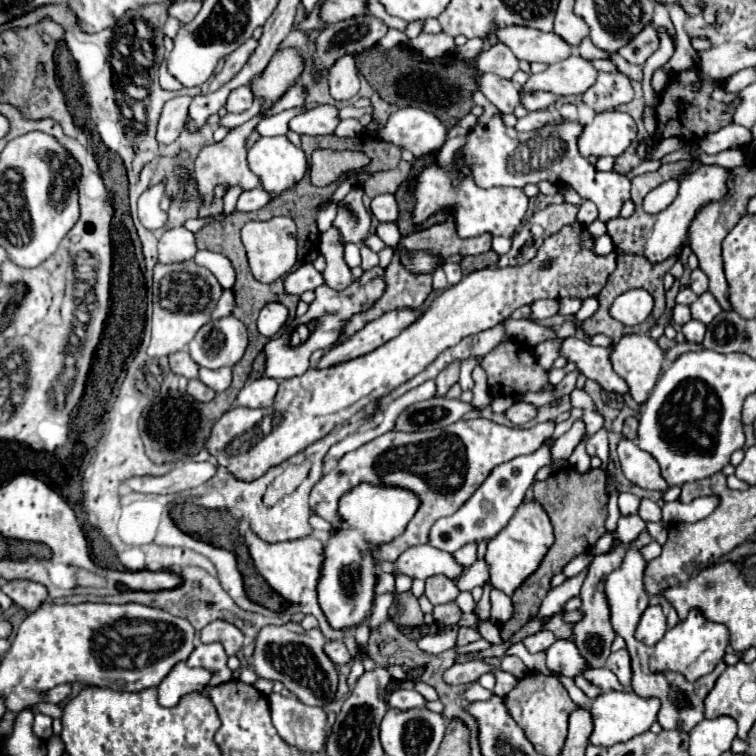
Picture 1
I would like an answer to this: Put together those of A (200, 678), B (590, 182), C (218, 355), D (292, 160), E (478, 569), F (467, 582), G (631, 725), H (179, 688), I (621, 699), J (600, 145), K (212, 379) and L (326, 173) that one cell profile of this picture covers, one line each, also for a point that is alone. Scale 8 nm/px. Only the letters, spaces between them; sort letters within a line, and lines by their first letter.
A H
B
C
D
E F
G I
J
K
L

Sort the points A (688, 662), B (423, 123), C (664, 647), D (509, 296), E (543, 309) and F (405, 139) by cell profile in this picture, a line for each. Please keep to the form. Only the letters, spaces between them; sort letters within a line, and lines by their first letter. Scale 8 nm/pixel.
A C
B F
D
E

